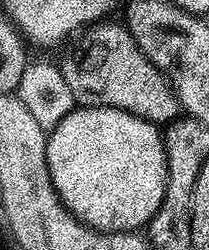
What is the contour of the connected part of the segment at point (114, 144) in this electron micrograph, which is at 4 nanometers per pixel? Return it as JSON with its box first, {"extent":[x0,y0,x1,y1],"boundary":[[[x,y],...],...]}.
{"extent":[45,106,167,232],"boundary":[[[77,106],[59,120],[57,127],[48,131],[45,143],[47,144],[47,168],[51,172],[53,187],[56,188],[63,204],[80,222],[87,223],[95,230],[132,230],[137,232],[148,227],[149,221],[155,216],[155,212],[159,212],[159,204],[163,204],[163,196],[167,192],[167,152],[165,151],[165,139],[162,131],[154,123],[143,120],[139,116],[131,116],[127,112],[115,108]]]}

